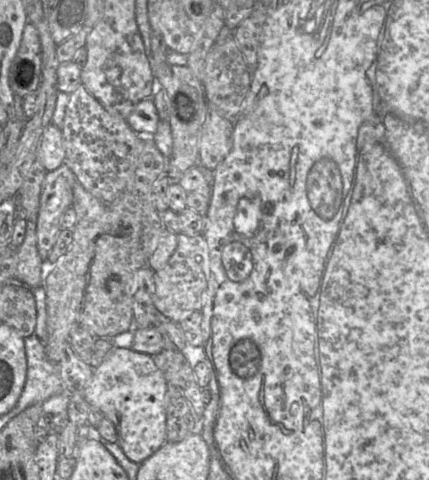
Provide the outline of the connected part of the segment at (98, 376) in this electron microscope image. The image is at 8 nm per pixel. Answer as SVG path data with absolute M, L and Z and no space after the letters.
M114 347L107 358L93 369L93 376L82 394L91 407L96 407L112 421L118 434L117 443L126 457L141 464L166 442L166 392L166 379L151 355Z

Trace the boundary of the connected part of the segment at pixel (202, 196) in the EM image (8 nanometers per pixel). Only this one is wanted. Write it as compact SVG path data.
M201 167L190 168L178 182L187 194L187 207L205 217L211 201L212 187Z

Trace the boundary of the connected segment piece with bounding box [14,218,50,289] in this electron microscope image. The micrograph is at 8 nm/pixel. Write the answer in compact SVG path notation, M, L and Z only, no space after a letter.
M37 218L27 221L26 235L17 250L18 264L14 278L25 286L35 289L44 285L49 264L43 261L37 248Z

